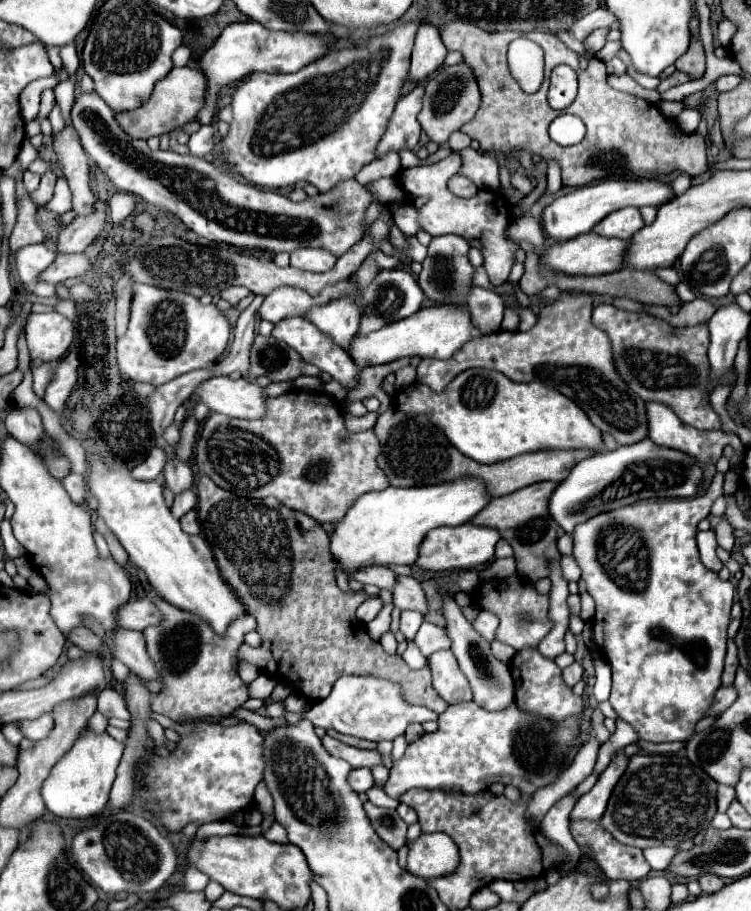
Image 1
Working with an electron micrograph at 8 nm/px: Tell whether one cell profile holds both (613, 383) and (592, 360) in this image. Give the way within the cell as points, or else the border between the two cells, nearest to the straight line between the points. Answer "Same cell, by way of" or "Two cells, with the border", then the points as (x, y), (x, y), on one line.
Same cell, by way of (606, 371)

